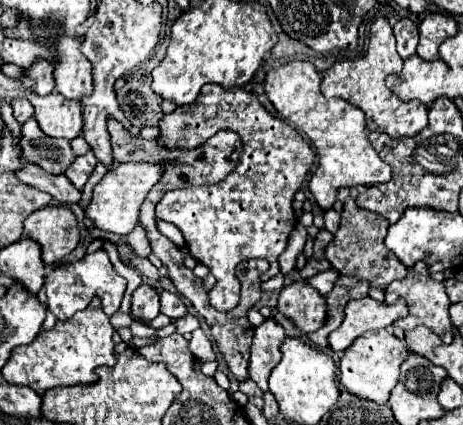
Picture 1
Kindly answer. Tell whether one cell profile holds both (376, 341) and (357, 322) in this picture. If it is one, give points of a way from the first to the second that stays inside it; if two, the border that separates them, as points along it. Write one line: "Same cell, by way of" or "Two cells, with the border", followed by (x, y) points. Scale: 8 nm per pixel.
Two cells, with the border (342, 354), (362, 334), (365, 334), (369, 331), (378, 331), (379, 329), (392, 328)

